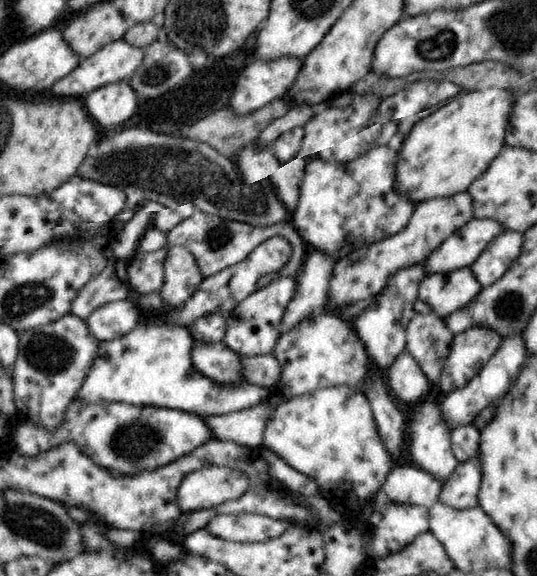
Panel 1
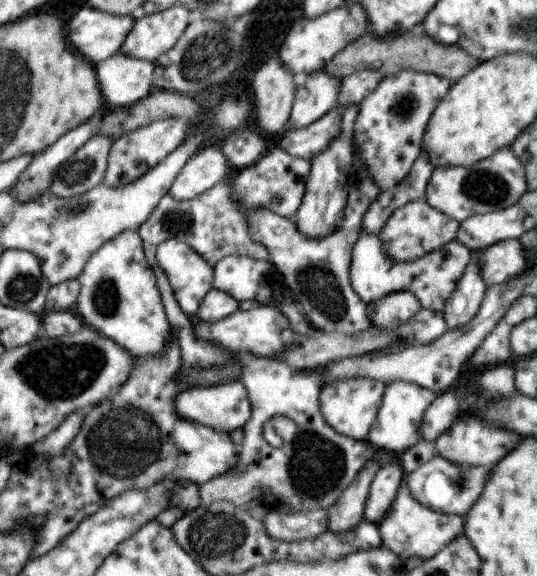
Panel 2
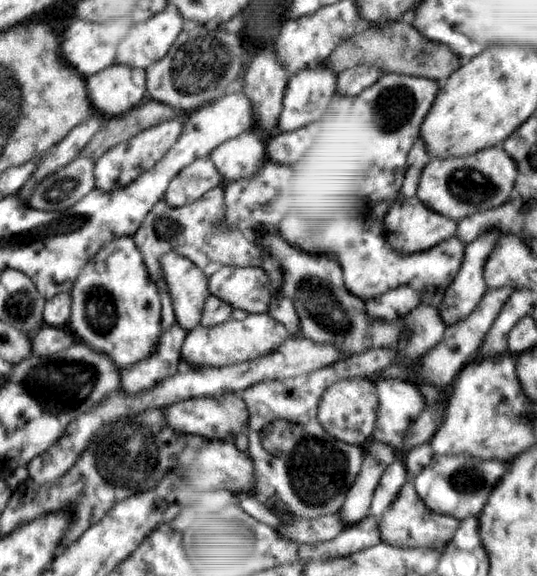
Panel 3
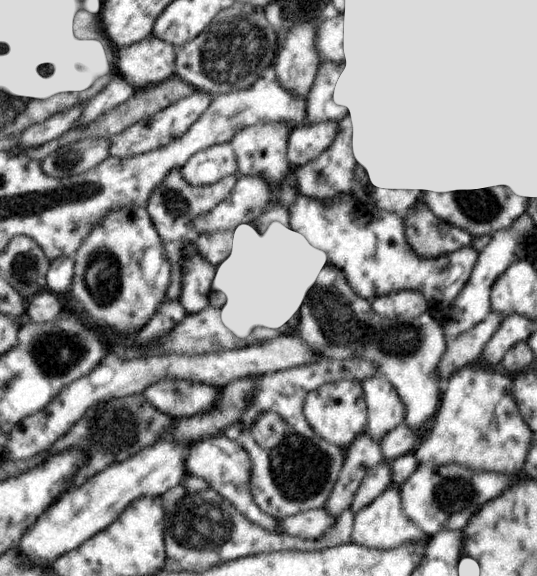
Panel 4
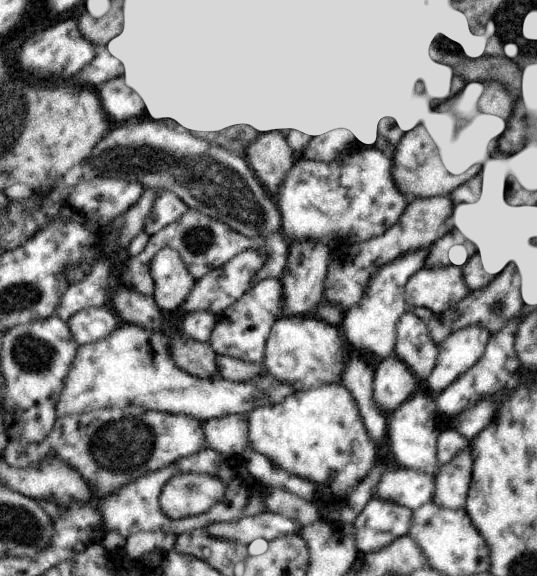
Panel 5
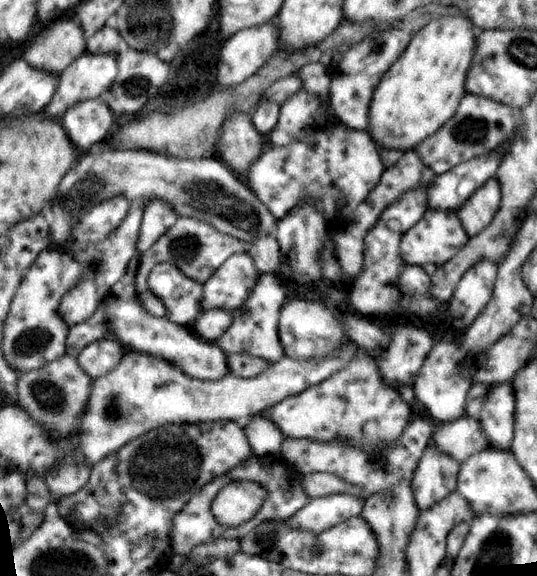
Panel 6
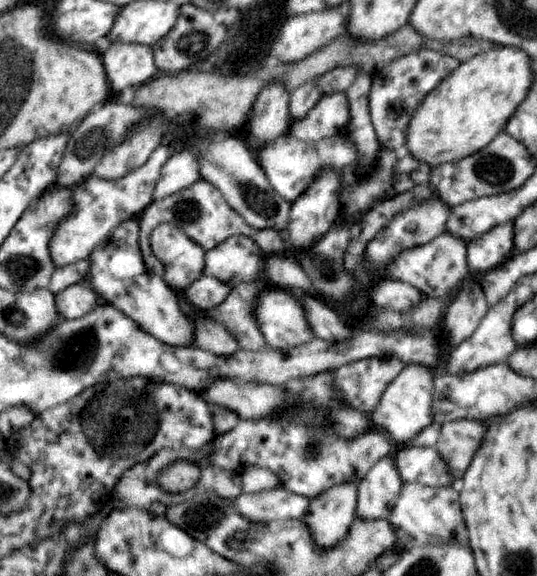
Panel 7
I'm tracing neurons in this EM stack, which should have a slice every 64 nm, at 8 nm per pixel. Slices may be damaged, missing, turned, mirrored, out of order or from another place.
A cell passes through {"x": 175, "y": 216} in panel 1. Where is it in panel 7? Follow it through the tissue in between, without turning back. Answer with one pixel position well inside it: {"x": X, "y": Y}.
{"x": 181, "y": 170}

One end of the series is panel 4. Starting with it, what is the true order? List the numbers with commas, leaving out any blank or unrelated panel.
4, 3, 2, 7, 6, 5, 1

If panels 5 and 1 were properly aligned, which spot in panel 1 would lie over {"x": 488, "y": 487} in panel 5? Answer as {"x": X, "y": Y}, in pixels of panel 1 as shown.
{"x": 499, "y": 483}

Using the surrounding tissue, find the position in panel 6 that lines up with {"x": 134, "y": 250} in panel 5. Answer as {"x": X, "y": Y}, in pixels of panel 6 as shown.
{"x": 132, "y": 274}

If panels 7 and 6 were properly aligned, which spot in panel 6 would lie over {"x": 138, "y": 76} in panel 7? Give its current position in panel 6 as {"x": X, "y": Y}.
{"x": 100, "y": 127}

